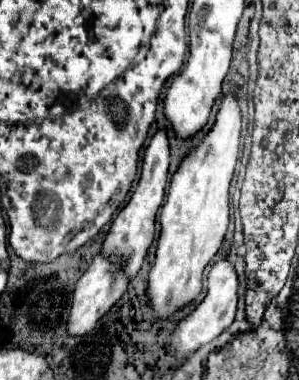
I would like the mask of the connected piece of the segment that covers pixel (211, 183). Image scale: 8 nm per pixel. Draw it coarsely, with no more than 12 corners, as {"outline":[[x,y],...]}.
{"outline":[[235,89],[189,149],[161,207],[149,303],[201,291],[229,225],[241,145]]}

